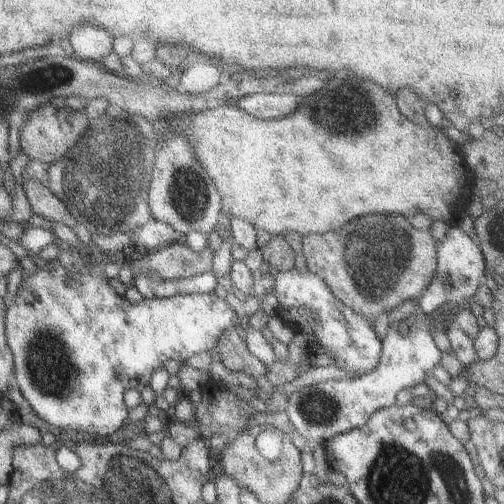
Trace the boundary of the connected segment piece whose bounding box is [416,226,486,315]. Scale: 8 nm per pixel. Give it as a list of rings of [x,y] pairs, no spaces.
[[[451,226],[435,248],[436,268],[433,277],[416,300],[421,313],[429,315],[444,305],[460,308],[471,300],[477,287],[485,282],[486,267],[479,248],[457,226]]]

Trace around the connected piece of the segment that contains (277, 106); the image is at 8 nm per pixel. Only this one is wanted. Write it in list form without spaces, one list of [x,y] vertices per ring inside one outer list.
[[[276,91],[274,93],[254,93],[241,96],[235,102],[235,107],[244,114],[256,118],[281,118],[297,108],[298,96],[290,92]]]

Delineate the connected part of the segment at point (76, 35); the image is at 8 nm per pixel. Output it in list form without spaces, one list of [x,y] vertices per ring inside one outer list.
[[[91,24],[74,26],[67,39],[75,59],[91,60],[99,64],[112,48],[112,36],[103,28]]]

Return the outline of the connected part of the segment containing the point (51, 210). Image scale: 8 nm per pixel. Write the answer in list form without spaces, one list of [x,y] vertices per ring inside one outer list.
[[[23,179],[21,190],[25,193],[31,211],[49,221],[57,221],[72,228],[76,221],[67,208],[42,184],[32,179]]]

